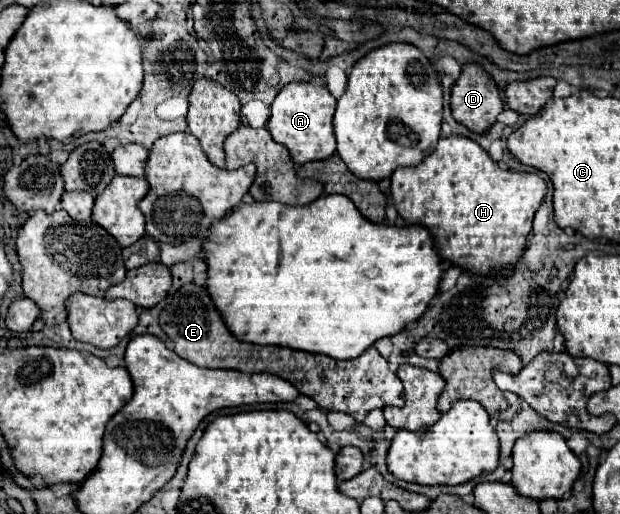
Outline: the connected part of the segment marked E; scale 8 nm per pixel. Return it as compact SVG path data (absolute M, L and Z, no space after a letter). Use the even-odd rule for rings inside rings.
M195 282L181 286L173 294L171 302L163 308L159 316L159 324L169 340L175 344L175 352L201 368L233 368L249 374L269 372L281 376L297 386L301 394L313 398L319 408L351 414L357 422L363 422L373 408L403 406L403 384L397 374L389 370L389 362L373 346L353 360L335 360L325 354L241 342L229 332L207 288L197 286Z

